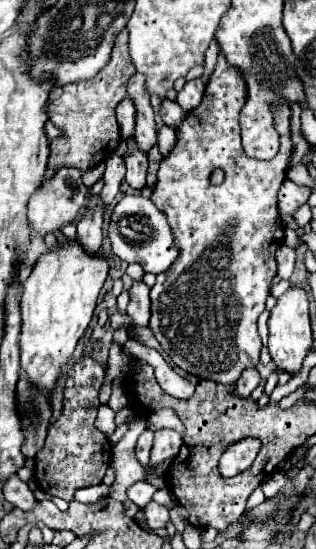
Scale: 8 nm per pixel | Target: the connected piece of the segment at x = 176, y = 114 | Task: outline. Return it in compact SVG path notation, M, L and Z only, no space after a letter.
M164 100L164 102L162 102L160 114L162 114L164 124L166 124L166 126L172 126L172 128L180 126L180 122L186 118L186 112L184 112L176 102L172 102L172 100Z

